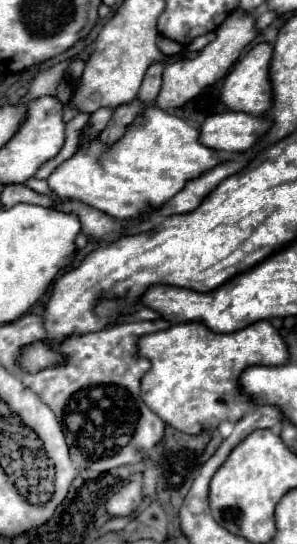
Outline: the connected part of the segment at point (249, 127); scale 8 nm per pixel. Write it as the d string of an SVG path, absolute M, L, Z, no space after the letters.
M224 112L208 116L200 126L200 142L212 150L246 152L270 128L268 118L254 118L244 112Z

